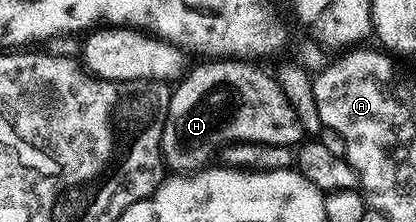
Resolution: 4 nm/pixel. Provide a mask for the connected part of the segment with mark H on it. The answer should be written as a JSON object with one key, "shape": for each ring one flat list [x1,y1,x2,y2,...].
{"shape":[[208,58,197,68,189,67,182,79,172,88,170,110,164,127,164,163,173,173,187,174,207,165,218,149,237,141,250,144,287,144,296,146,305,139,306,133,294,106,282,94,275,75,263,72,259,63,244,58]]}

